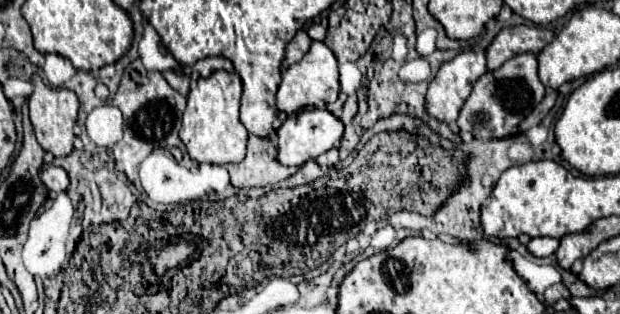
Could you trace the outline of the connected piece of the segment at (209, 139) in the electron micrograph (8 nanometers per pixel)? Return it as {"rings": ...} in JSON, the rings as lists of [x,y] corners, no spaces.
{"rings":[[[215,71],[207,79],[195,79],[191,83],[191,97],[182,116],[179,139],[185,143],[187,153],[197,163],[239,163],[245,157],[247,129],[239,121],[239,97],[241,81],[237,73]]]}

